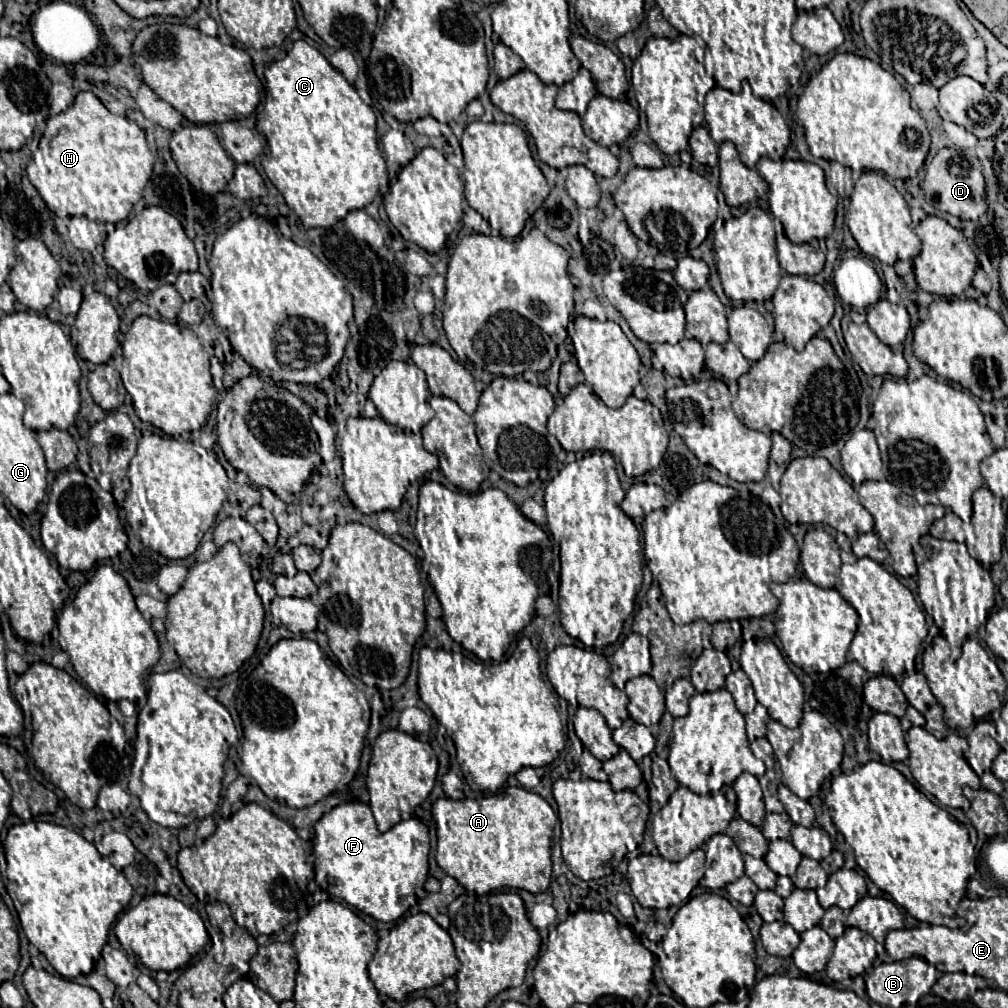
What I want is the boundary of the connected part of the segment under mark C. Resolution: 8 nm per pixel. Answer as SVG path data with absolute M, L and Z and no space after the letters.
M304 40L294 42L286 58L274 62L264 76L266 99L261 112L264 116L257 121L256 129L268 140L270 160L262 166L286 204L300 216L306 228L332 226L338 220L344 220L350 210L366 208L378 194L382 178L386 178L386 162L378 148L376 116L372 108L366 106L356 88Z

